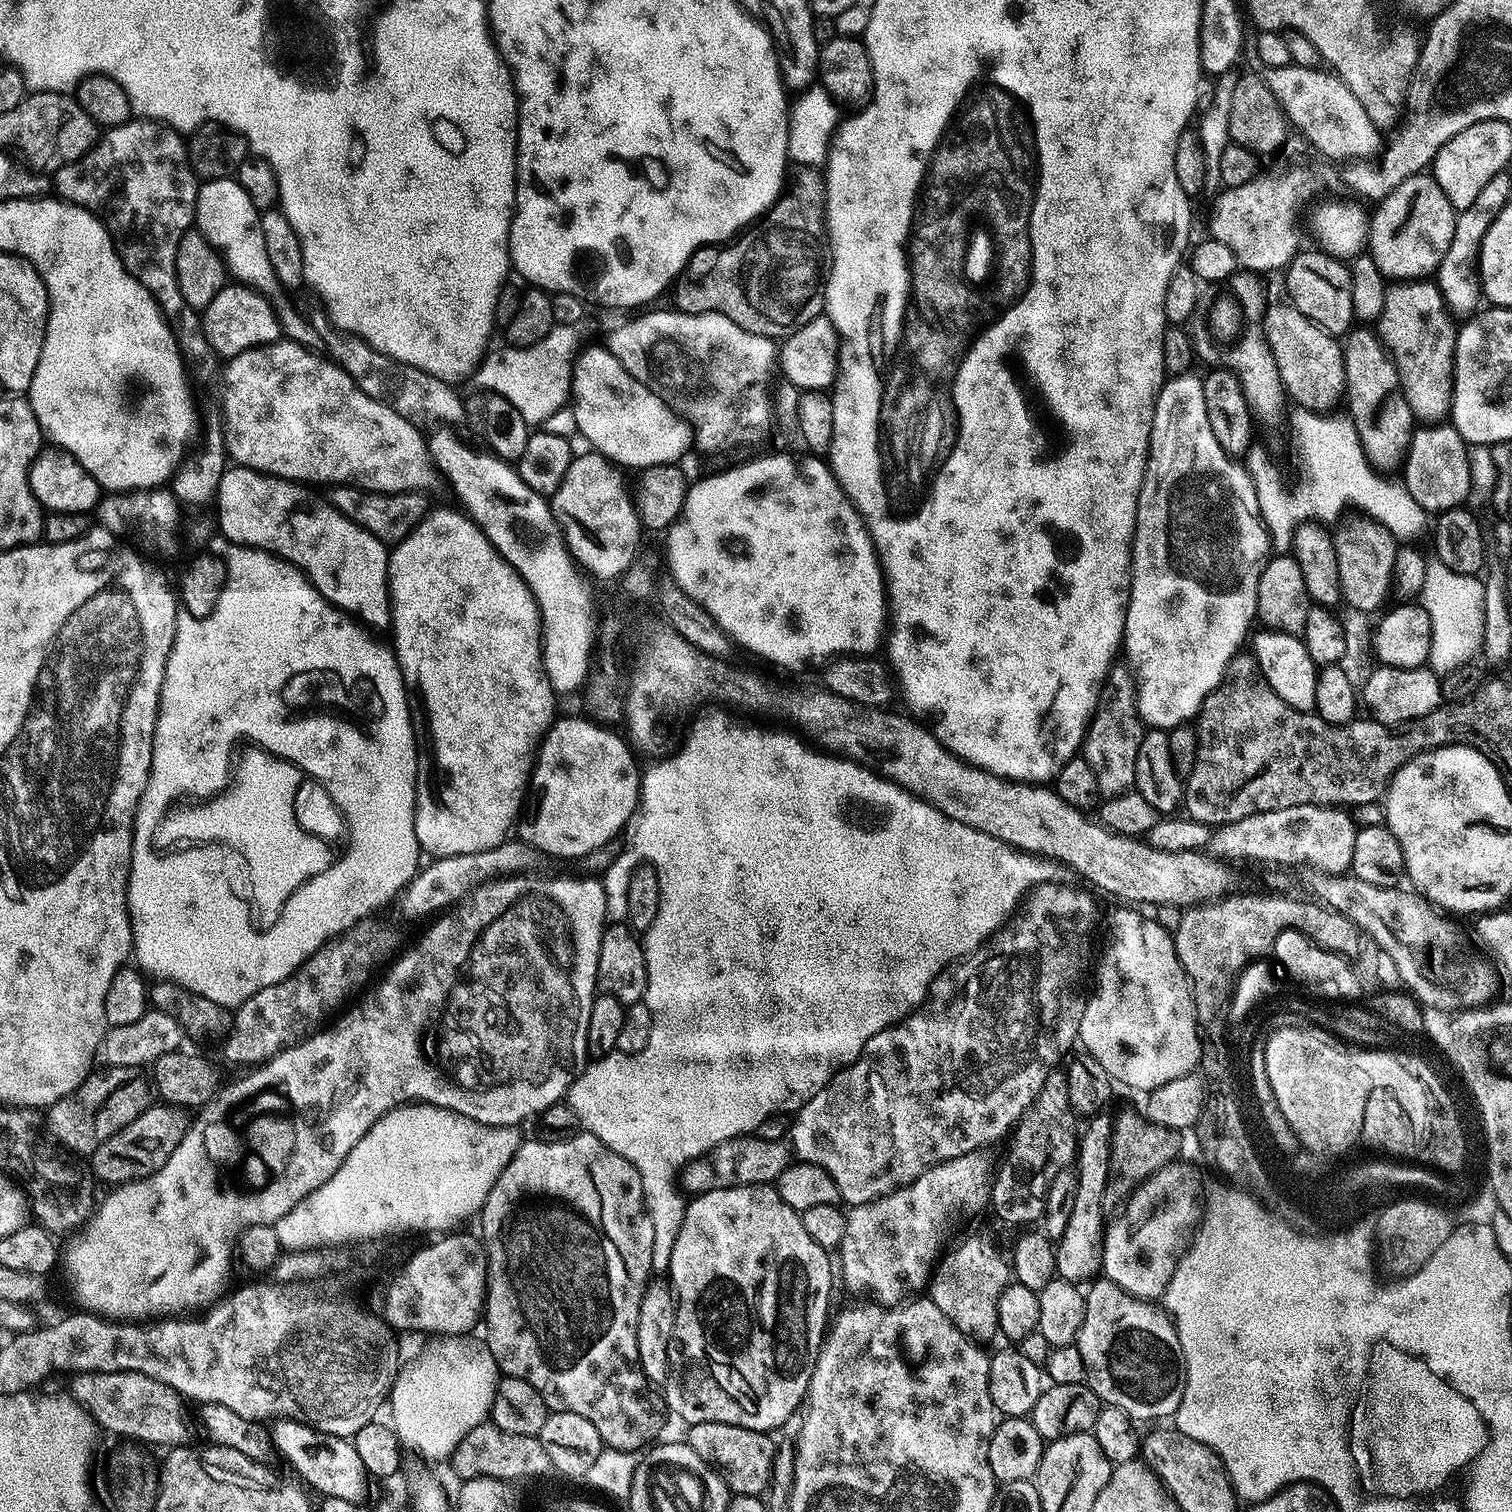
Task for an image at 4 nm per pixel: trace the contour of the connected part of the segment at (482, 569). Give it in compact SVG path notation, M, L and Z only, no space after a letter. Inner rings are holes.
M433 507L420 525L416 527L412 533L405 538L401 544L395 545L388 553L388 601L392 604L392 622L390 625L390 633L392 632L392 640L390 639L390 648L396 653L396 661L400 667L400 673L404 679L404 689L408 691L408 707L412 710L412 726L416 730L416 754L420 757L418 762L418 770L416 771L416 837L420 843L421 849L425 853L429 852L429 857L437 858L450 855L474 854L475 851L486 851L492 847L509 839L508 831L517 827L518 821L522 816L522 809L526 804L526 793L530 788L532 779L532 770L536 762L536 754L540 746L540 741L544 739L549 728L552 727L557 719L556 700L558 693L553 690L551 681L548 680L547 671L544 668L544 650L542 647L542 633L540 630L540 607L536 604L532 592L528 589L528 584L514 570L514 566L510 566L510 562L506 562L506 558L502 558L502 554L498 554L498 550L488 541L483 530L476 525L475 520L469 518L463 511L455 512L452 508L436 508Z

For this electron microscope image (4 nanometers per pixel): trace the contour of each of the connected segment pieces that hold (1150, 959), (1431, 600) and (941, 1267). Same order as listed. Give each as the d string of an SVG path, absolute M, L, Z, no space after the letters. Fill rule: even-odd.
M1122 907L1126 908L1118 909L1112 916L1112 941L1109 942L1108 949L1105 950L1104 957L1100 960L1100 985L1094 988L1094 991L1089 995L1088 1005L1082 1014L1078 1040L1083 1051L1090 1053L1094 1058L1098 1058L1098 1062L1102 1062L1102 1070L1106 1070L1112 1075L1113 1081L1120 1083L1121 1080L1122 1083L1129 1084L1132 1088L1151 1090L1170 1082L1174 1078L1191 1076L1197 1071L1198 1065L1201 1063L1202 1028L1196 1018L1196 1002L1192 997L1192 982L1176 953L1176 941L1173 933L1166 931L1157 920L1151 918L1143 920L1136 913L1139 911L1135 907Z
M1432 560L1426 565L1419 601L1430 614L1431 646L1429 668L1439 676L1471 663L1483 651L1485 630L1485 583L1480 578L1458 574L1444 563Z
M972 1236L965 1244L939 1261L931 1281L931 1299L968 1337L976 1342L997 1339L998 1336L998 1298L1010 1283L1009 1263L1000 1256L988 1240Z

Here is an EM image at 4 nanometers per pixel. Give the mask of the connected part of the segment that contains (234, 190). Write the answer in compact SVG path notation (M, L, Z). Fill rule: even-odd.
M235 178L222 180L205 180L196 190L195 227L214 246L224 260L227 275L245 288L260 292L272 304L280 323L280 331L287 339L305 348L315 349L321 343L309 317L299 312L292 305L287 291L280 287L278 274L274 274L274 266L270 266L270 258L266 255L266 238L260 225L261 209L250 202L246 190L242 190Z

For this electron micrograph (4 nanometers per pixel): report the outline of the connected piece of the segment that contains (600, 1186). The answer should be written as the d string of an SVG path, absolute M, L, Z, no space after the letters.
M581 1131L579 1136L569 1140L535 1139L525 1139L521 1143L514 1158L510 1158L502 1174L498 1174L483 1208L478 1213L480 1228L484 1231L482 1243L488 1254L488 1294L482 1313L482 1329L484 1328L485 1336L483 1339L488 1345L497 1369L505 1376L522 1378L530 1382L530 1386L534 1386L534 1390L542 1394L548 1409L553 1412L579 1414L582 1418L586 1418L586 1422L594 1425L594 1430L598 1430L600 1439L607 1447L639 1453L657 1439L655 1436L659 1434L665 1416L661 1401L659 1399L656 1401L652 1397L653 1389L638 1356L638 1306L653 1275L652 1255L654 1254L654 1222L648 1217L648 1212L644 1208L642 1178L638 1170L634 1170L634 1166L626 1162L626 1158L622 1158L622 1154L614 1154L610 1146L586 1131Z

